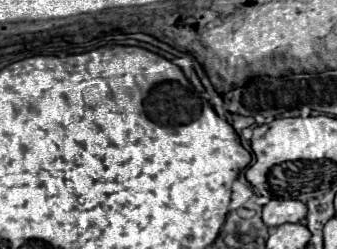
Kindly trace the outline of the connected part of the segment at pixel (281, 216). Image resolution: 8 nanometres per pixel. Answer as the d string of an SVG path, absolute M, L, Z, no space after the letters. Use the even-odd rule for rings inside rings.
M271 199L263 207L263 223L267 227L279 227L283 223L301 223L307 217L307 205L295 199Z

